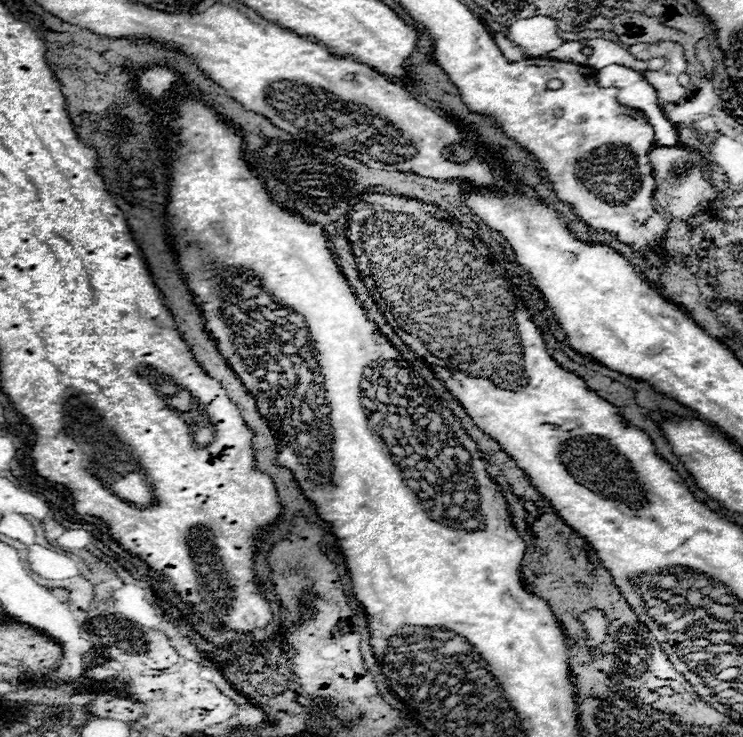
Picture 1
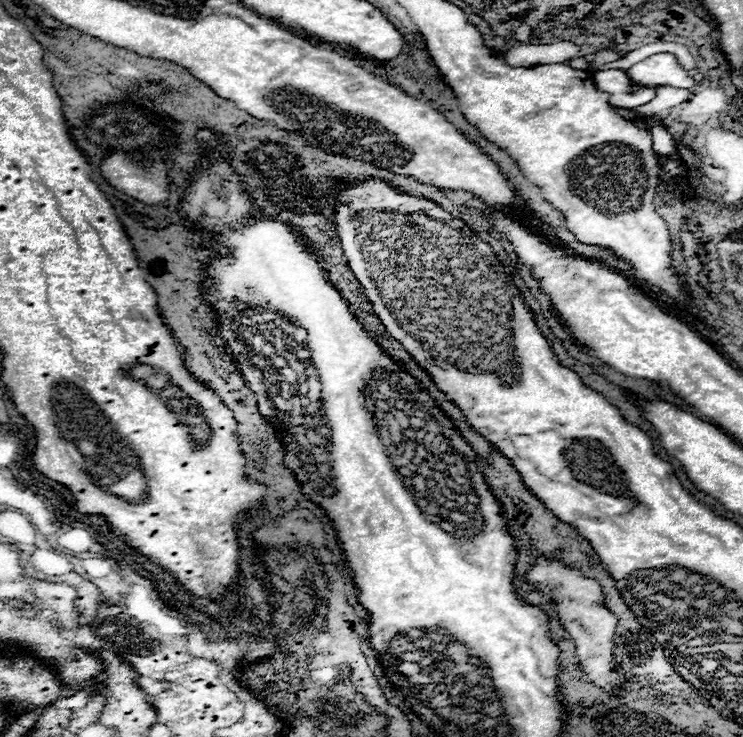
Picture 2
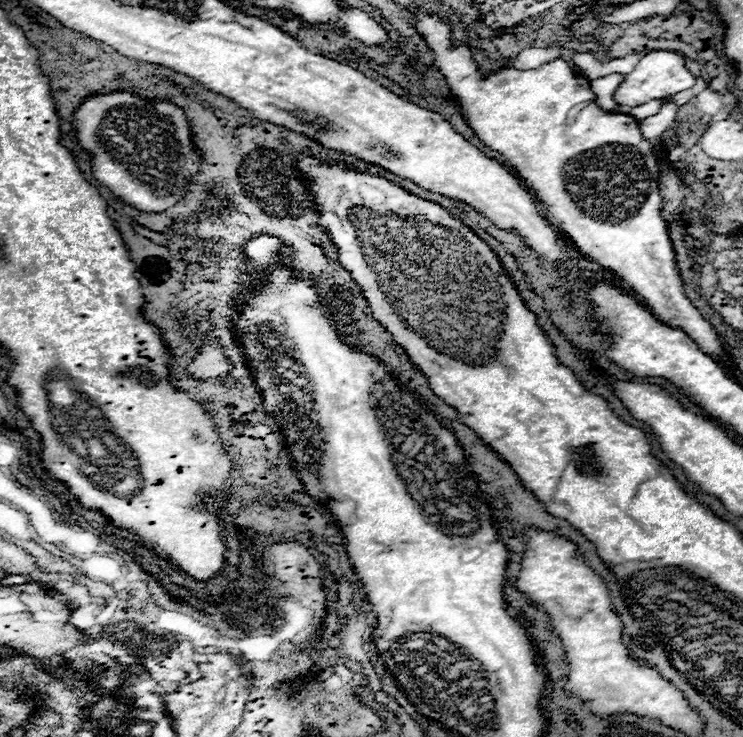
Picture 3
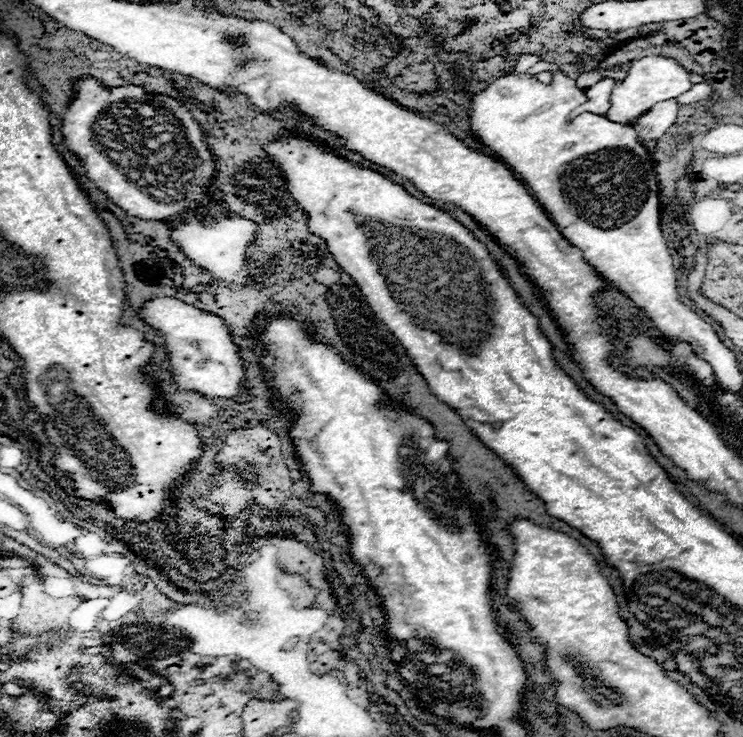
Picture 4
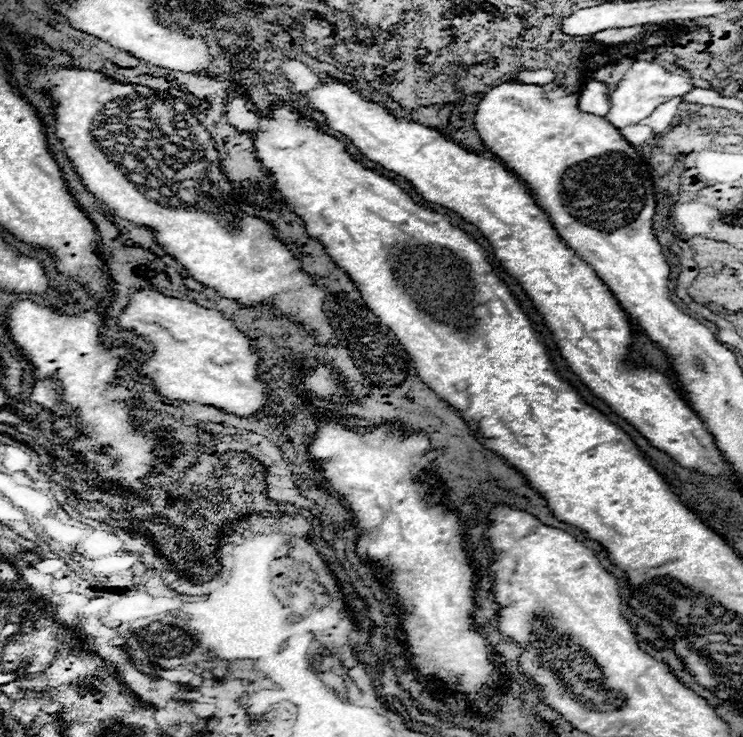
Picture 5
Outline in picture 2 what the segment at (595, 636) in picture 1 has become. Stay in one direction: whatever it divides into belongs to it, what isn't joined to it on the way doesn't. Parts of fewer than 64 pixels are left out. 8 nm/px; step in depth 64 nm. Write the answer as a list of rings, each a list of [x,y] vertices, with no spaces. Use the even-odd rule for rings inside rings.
[[[536,558],[532,570],[526,576],[534,588],[548,588],[554,590],[554,600],[556,600],[556,610],[562,618],[562,624],[568,628],[572,640],[576,642],[576,652],[578,652],[578,662],[580,666],[590,674],[590,678],[602,686],[604,690],[610,690],[614,684],[622,682],[624,676],[616,674],[616,664],[612,662],[614,658],[614,648],[612,648],[612,636],[616,628],[616,616],[604,608],[602,602],[602,592],[600,584],[596,580],[588,580],[580,576],[580,572],[566,568],[562,562],[550,562],[546,558]]]

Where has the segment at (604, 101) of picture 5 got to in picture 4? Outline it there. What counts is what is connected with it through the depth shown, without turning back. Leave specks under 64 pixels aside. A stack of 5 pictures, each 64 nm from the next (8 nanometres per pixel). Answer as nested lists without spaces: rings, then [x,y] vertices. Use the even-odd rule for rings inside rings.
[[[604,78],[604,80],[596,82],[594,86],[590,86],[588,88],[588,100],[578,106],[571,113],[570,118],[586,112],[586,110],[596,112],[596,114],[606,114],[610,108],[610,94],[612,94],[614,86],[616,86],[616,80],[612,80],[612,78]]]

